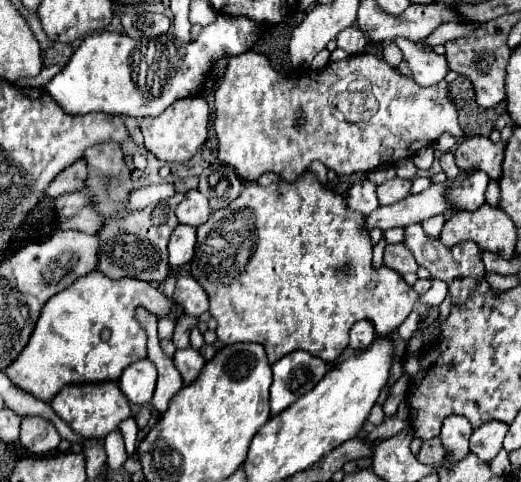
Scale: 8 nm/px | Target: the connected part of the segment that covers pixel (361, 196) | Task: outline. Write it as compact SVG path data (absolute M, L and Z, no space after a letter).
M362 181L350 187L346 193L348 205L354 211L360 211L364 215L370 215L374 209L378 209L378 197L376 197L376 185L372 181Z

